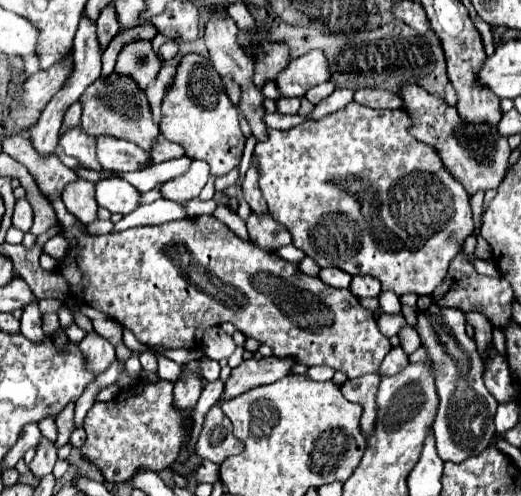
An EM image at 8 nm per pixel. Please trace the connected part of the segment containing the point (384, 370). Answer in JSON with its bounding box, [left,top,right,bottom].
[379,347,409,375]

